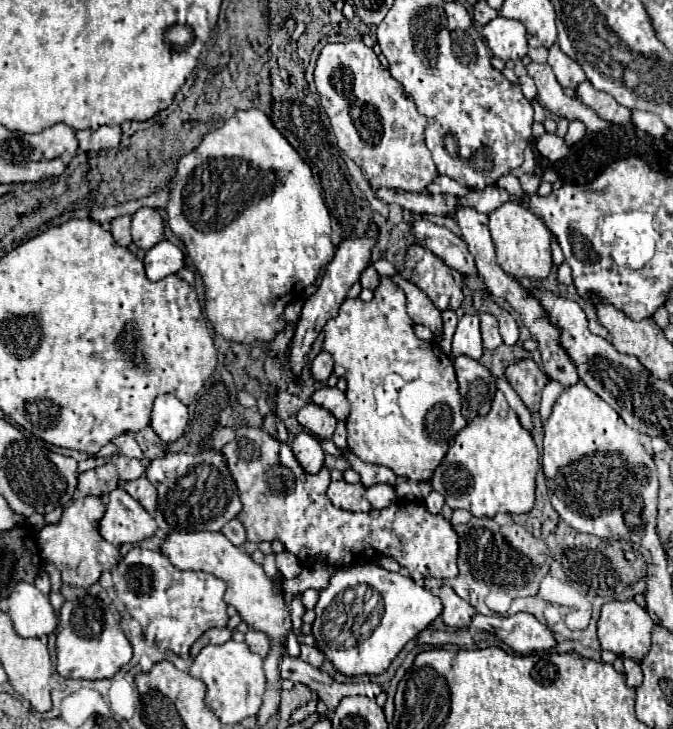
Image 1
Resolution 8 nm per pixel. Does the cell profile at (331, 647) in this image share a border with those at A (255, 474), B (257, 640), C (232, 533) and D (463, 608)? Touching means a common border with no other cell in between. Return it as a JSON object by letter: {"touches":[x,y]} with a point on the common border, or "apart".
{"A":{"touches":[353,563]},"B":"apart","C":"apart","D":{"touches":[441,604]}}

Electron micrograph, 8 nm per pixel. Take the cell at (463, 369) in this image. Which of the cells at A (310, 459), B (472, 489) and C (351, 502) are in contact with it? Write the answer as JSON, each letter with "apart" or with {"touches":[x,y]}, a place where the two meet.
{"A":"apart","B":{"touches":[489,409]},"C":"apart"}

